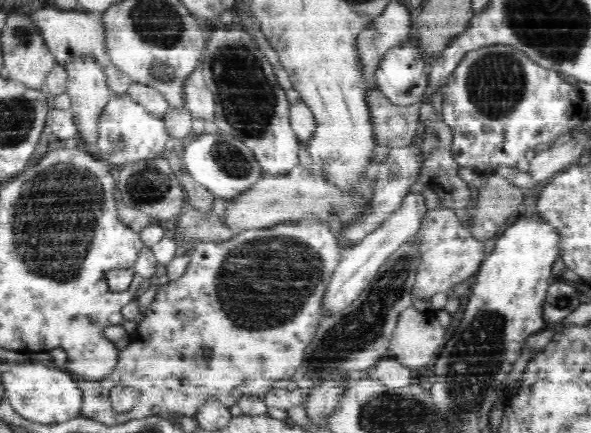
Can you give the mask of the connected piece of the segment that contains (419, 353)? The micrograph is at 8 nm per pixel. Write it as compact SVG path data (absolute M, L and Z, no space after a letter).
M410 306L402 311L398 317L398 323L396 329L394 329L392 339L390 339L387 353L398 355L396 359L402 365L410 367L410 369L424 367L430 361L434 361L434 358L437 356L438 349L441 348L441 343L444 341L445 331L446 328L437 319L430 319L430 317L426 316L425 312L420 312L413 306Z

